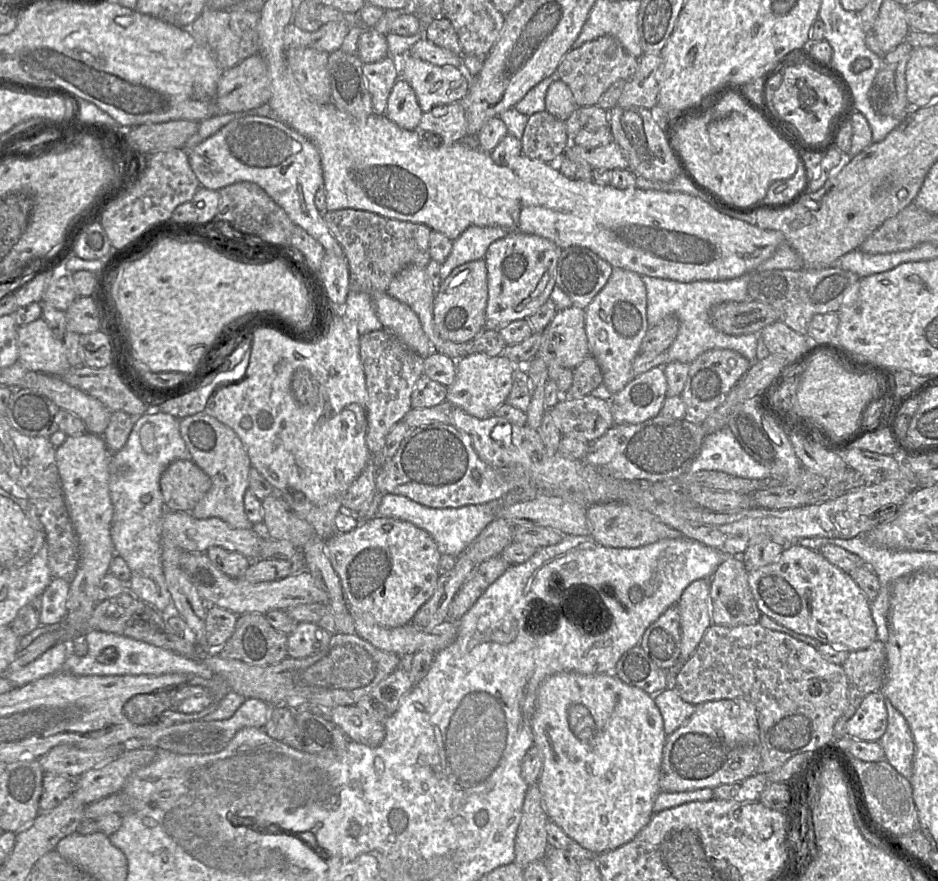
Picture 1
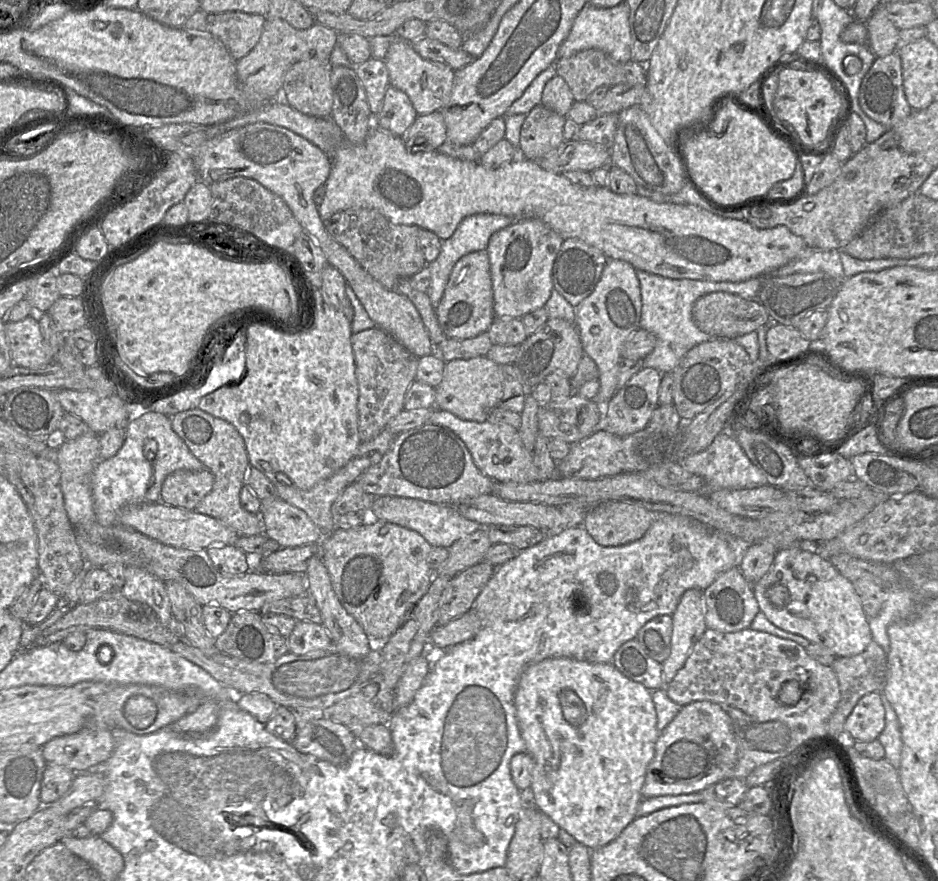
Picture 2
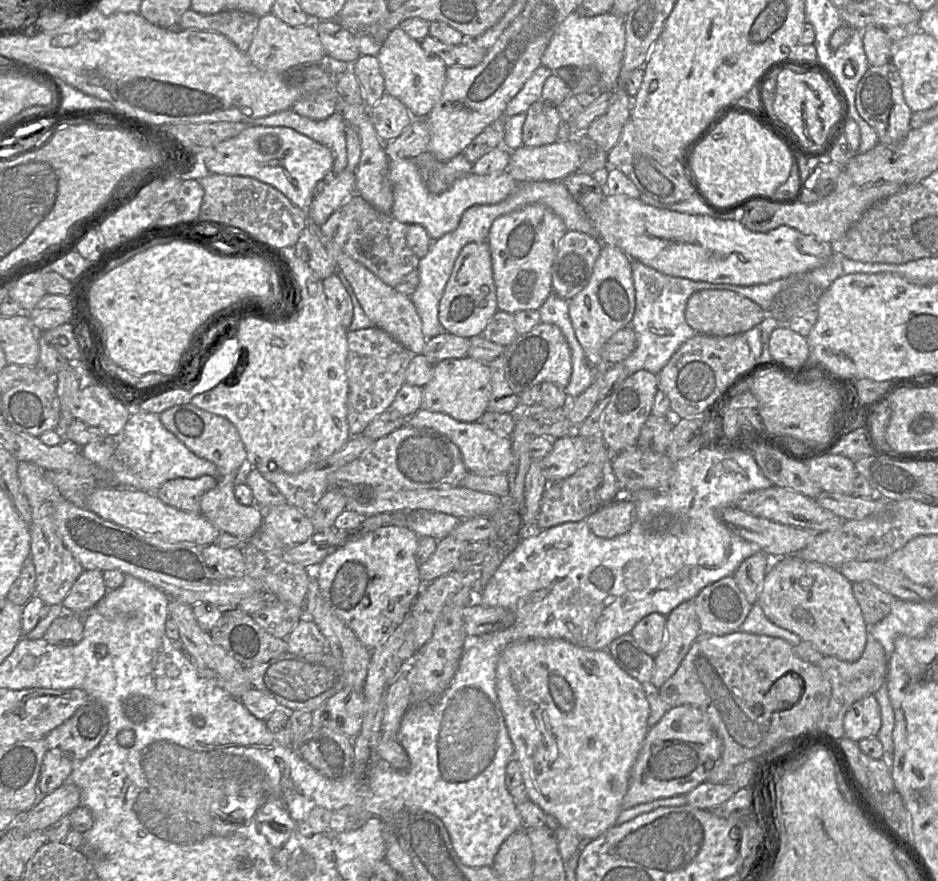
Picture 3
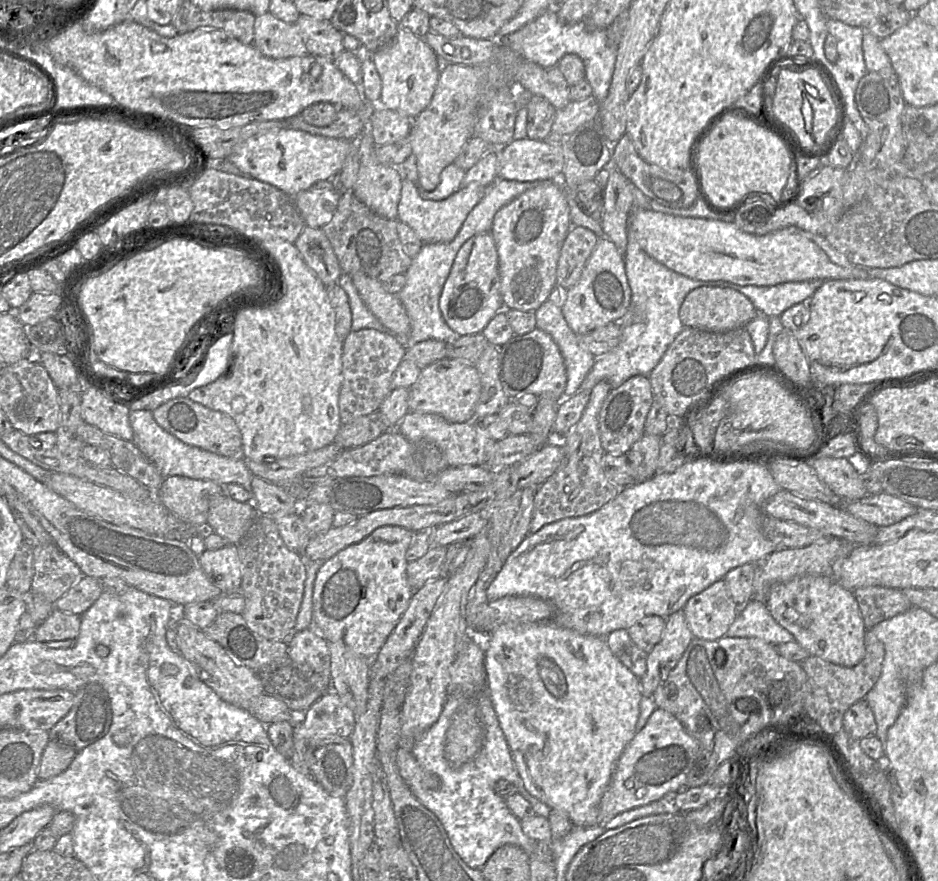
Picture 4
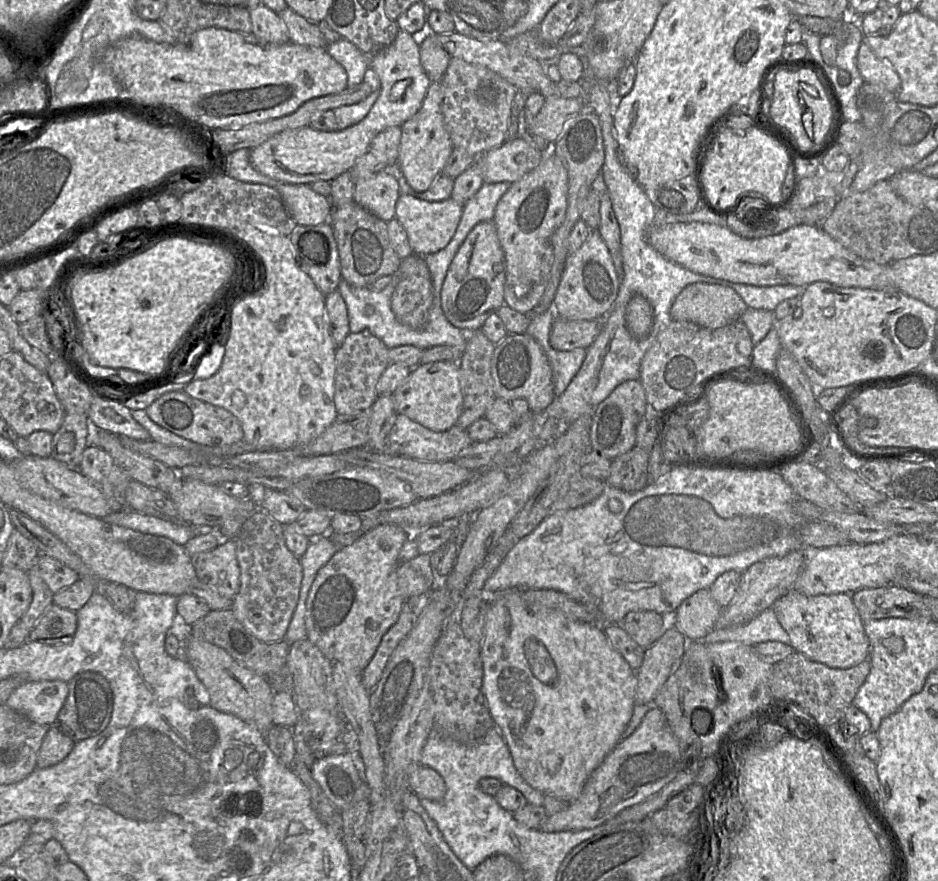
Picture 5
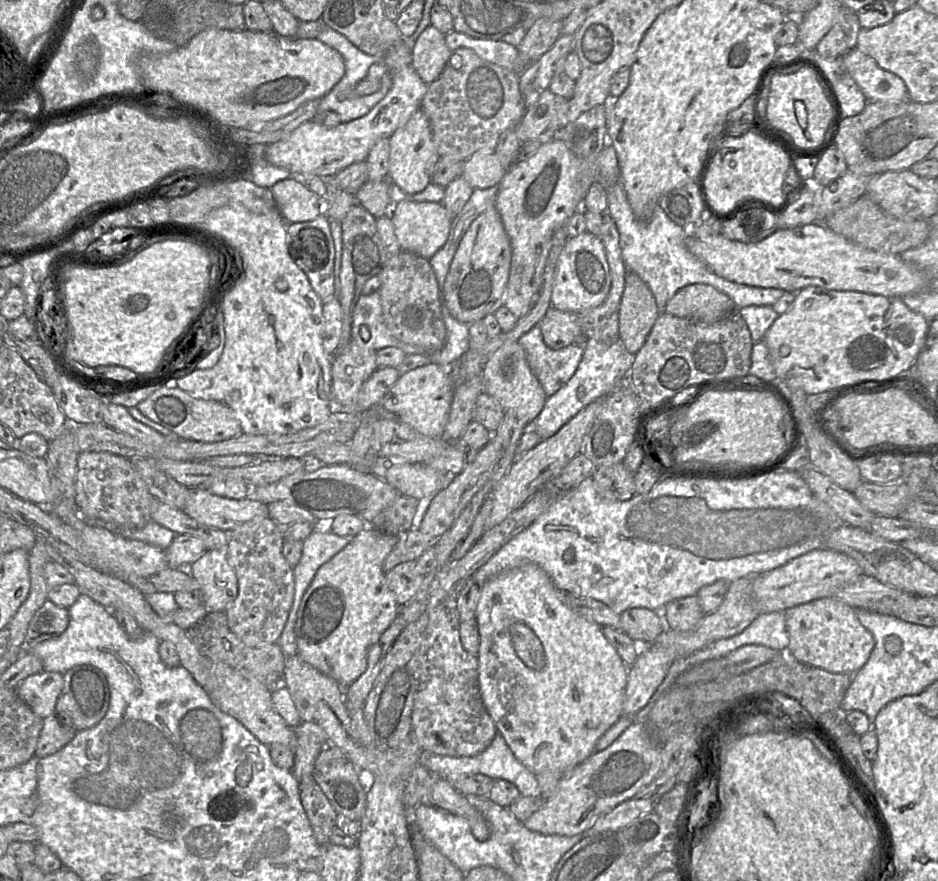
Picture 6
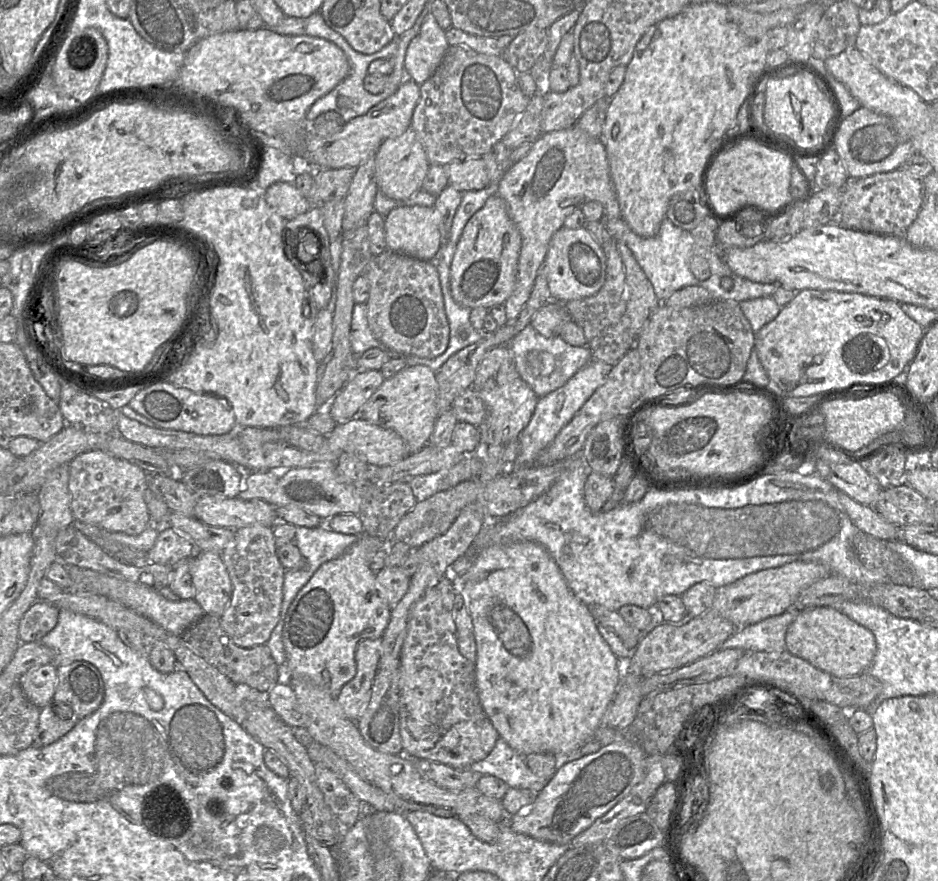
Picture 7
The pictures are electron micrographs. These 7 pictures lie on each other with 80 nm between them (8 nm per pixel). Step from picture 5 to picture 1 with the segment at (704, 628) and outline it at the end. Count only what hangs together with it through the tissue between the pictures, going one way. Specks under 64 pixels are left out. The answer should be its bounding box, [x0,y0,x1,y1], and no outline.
[710,557,761,627]

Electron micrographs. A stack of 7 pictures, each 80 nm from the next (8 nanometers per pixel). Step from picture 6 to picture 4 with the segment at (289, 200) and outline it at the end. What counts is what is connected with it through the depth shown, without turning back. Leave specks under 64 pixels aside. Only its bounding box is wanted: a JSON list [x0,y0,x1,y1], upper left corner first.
[293,186,341,228]

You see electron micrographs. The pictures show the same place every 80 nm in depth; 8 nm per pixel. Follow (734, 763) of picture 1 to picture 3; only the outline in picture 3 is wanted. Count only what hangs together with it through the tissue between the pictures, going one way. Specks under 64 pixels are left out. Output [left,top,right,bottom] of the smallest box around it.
[622,705,722,809]

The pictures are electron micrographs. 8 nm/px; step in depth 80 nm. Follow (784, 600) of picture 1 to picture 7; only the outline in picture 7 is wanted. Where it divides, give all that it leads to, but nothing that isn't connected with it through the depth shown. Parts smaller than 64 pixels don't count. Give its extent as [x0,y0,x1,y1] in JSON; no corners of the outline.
[786,606,877,677]

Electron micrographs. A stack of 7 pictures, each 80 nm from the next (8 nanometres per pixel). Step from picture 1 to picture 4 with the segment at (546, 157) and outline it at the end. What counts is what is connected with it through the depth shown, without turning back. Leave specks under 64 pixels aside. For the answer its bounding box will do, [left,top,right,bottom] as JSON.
[527,95,556,141]

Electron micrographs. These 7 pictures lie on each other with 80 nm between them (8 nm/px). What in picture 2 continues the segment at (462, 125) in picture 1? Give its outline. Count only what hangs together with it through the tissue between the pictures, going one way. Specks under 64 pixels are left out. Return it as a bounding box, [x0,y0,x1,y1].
[402,111,447,149]

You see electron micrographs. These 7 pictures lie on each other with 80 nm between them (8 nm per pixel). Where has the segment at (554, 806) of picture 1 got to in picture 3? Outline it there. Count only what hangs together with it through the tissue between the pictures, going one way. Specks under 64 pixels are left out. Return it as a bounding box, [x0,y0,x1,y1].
[496,639,650,840]

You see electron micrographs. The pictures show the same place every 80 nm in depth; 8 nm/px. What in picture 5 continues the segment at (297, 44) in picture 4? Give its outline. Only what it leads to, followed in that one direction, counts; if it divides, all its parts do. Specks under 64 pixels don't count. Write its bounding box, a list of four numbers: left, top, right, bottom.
[248,3,290,44]

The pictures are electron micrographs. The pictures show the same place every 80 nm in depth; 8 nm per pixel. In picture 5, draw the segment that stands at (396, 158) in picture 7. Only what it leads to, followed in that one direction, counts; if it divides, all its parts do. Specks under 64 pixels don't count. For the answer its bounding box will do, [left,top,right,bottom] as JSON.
[397,81,452,192]

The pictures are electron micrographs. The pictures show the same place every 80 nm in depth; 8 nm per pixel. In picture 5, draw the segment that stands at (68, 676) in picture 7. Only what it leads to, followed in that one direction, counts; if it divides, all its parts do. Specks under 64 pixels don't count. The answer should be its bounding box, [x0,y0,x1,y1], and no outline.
[57,671,113,742]

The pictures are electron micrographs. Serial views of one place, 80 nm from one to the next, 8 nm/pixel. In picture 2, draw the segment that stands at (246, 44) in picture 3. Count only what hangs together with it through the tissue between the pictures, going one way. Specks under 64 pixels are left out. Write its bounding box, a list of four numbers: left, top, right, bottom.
[184,11,266,60]

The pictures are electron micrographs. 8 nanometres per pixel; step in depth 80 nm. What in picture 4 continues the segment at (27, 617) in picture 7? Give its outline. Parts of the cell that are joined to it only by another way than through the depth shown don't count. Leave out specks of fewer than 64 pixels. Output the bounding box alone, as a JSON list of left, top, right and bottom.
[32,608,81,642]

